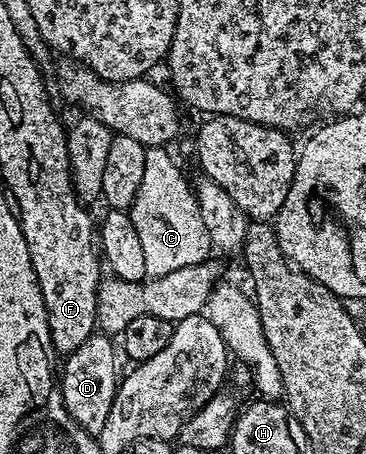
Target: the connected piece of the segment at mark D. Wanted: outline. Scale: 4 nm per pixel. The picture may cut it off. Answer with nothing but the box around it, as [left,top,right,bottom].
[58,333,118,438]

